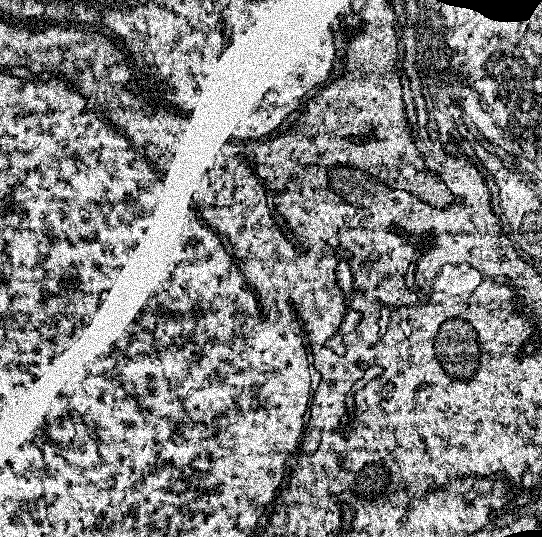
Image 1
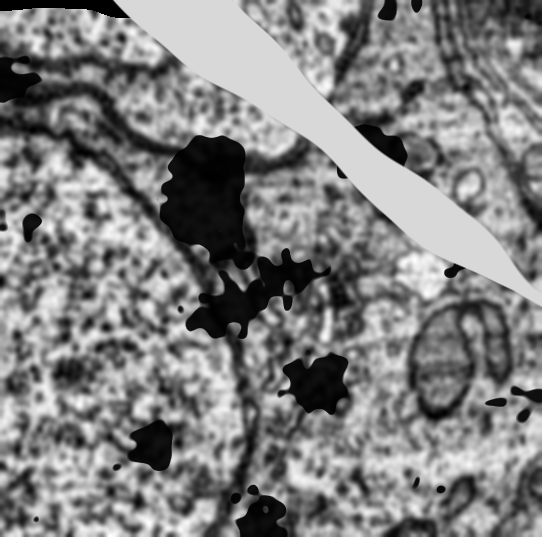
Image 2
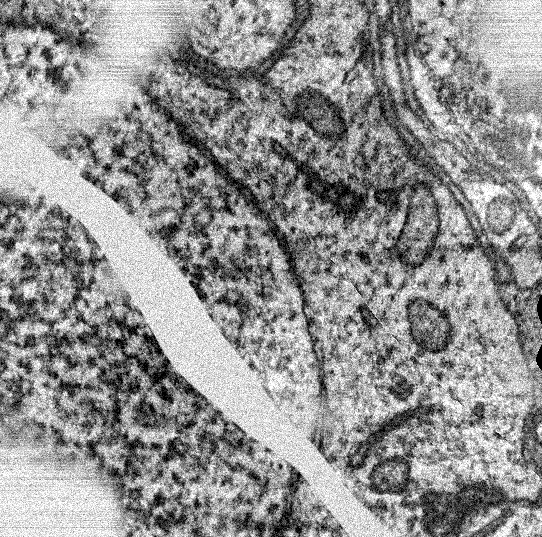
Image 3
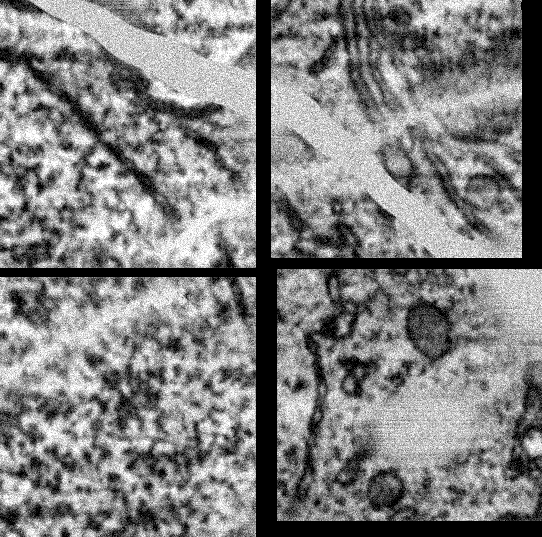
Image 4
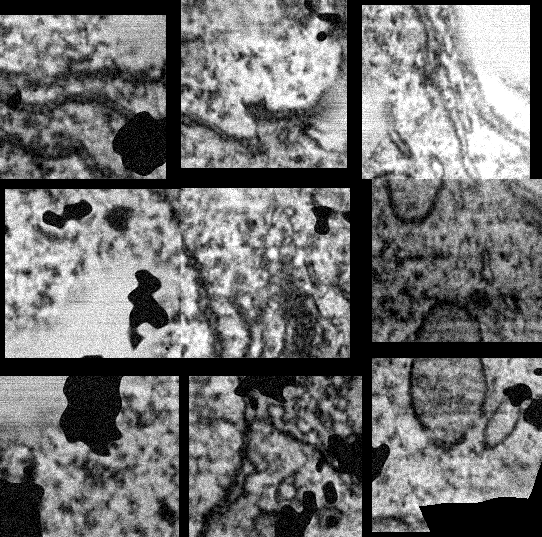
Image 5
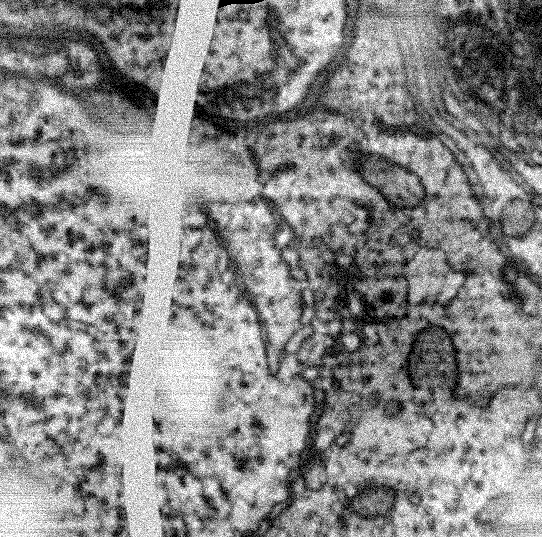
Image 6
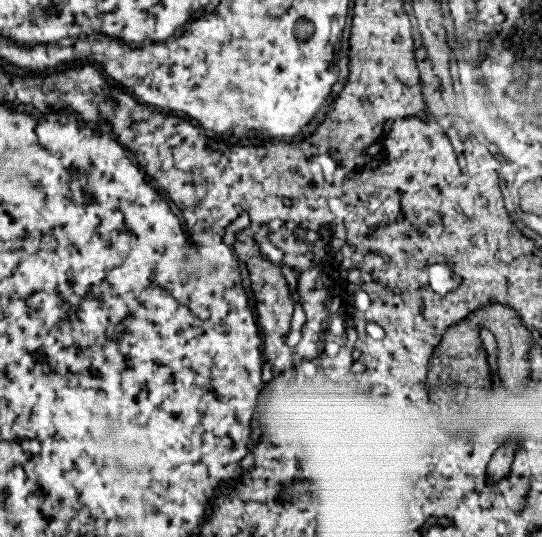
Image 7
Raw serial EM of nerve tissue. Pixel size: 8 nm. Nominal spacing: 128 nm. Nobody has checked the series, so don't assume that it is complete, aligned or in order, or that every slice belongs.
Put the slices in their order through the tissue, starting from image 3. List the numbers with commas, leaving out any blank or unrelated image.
3, 4, 1, 6, 2, 7, 5

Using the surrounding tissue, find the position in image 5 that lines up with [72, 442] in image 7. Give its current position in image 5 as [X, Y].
[60, 480]

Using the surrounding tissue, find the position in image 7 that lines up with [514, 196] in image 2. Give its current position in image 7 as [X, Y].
[506, 238]

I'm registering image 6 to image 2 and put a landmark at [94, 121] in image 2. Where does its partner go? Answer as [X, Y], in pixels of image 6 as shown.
[76, 76]

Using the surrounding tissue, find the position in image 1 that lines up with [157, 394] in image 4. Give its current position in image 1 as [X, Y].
[160, 385]

